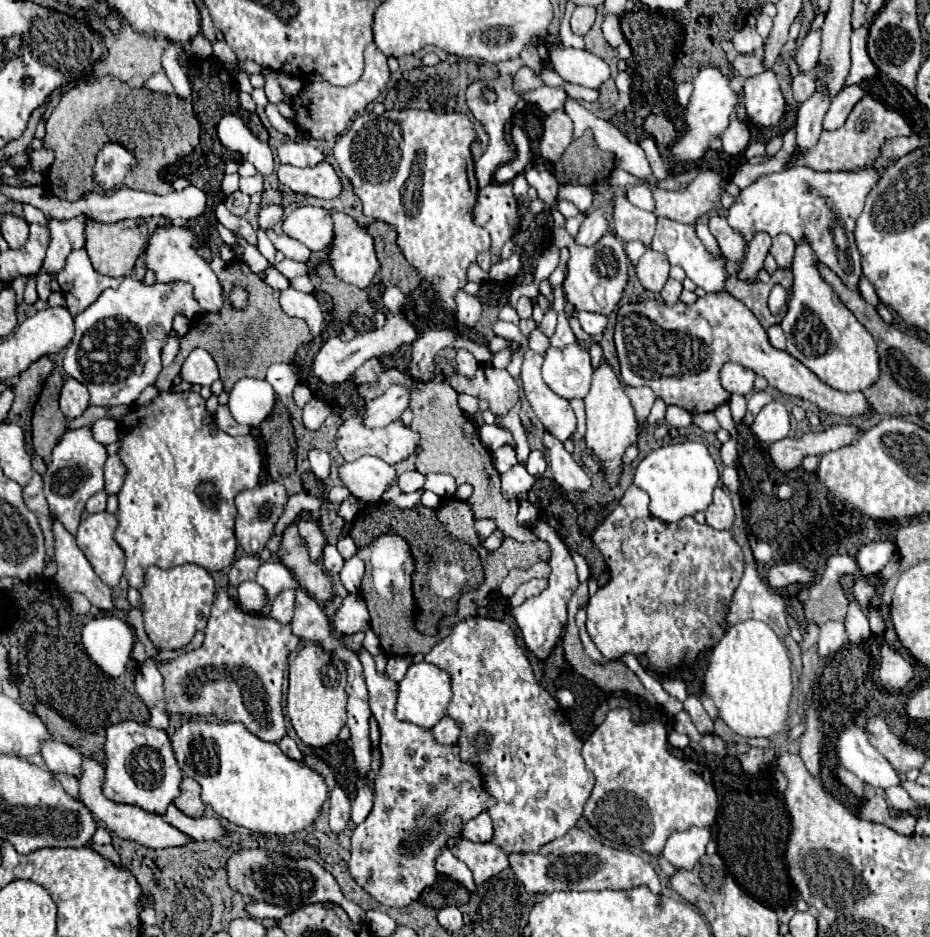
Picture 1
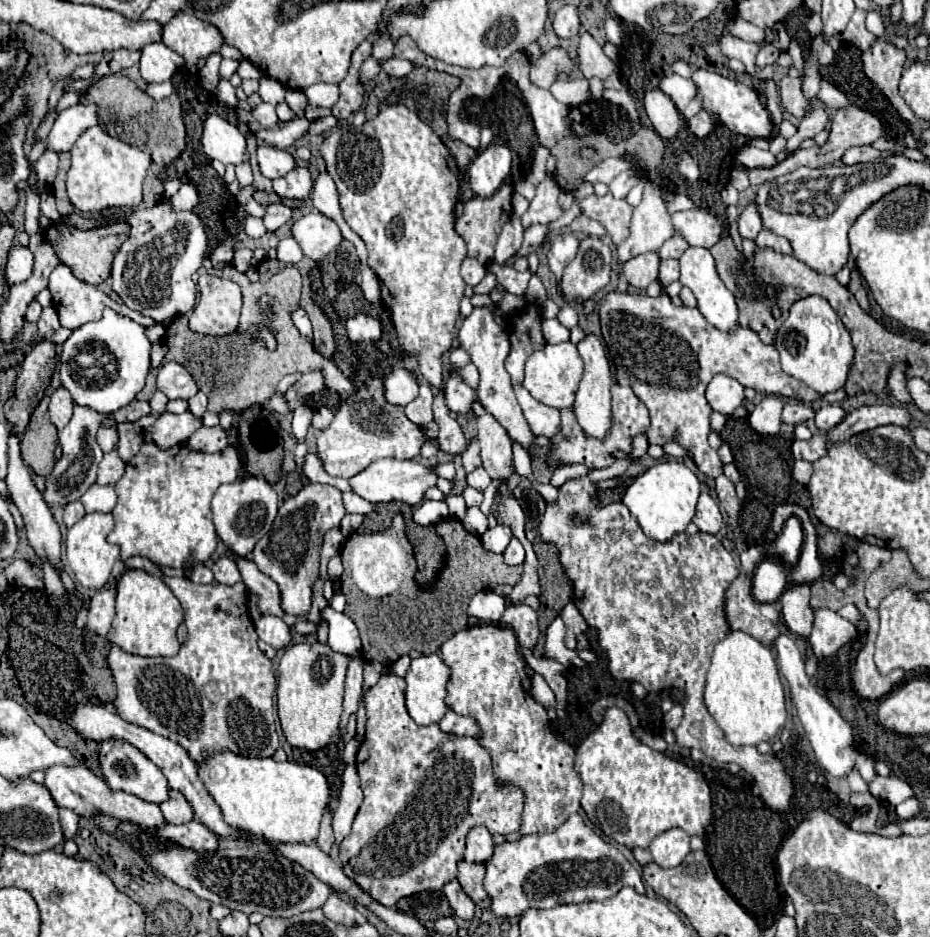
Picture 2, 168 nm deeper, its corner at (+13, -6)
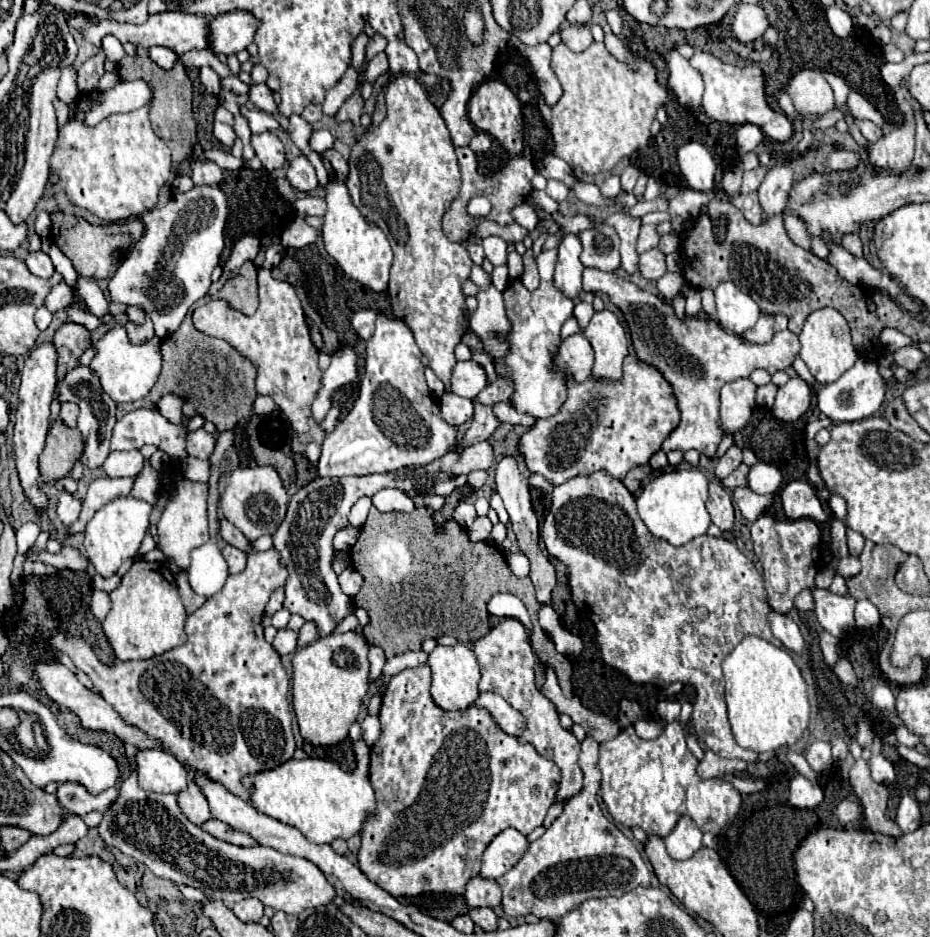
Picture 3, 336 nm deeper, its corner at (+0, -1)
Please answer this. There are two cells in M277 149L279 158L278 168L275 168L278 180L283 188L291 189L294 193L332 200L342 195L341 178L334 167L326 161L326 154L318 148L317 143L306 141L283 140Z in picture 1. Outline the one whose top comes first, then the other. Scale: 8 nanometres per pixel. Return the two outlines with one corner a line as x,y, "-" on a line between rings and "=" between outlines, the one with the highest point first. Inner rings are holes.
288,139
283,140
282,143
277,149
277,157
282,164
306,168
326,161
326,154
318,148
315,142
=
328,161
306,168
289,164
279,164
275,168
278,180
283,188
294,193
332,200
342,195
341,178

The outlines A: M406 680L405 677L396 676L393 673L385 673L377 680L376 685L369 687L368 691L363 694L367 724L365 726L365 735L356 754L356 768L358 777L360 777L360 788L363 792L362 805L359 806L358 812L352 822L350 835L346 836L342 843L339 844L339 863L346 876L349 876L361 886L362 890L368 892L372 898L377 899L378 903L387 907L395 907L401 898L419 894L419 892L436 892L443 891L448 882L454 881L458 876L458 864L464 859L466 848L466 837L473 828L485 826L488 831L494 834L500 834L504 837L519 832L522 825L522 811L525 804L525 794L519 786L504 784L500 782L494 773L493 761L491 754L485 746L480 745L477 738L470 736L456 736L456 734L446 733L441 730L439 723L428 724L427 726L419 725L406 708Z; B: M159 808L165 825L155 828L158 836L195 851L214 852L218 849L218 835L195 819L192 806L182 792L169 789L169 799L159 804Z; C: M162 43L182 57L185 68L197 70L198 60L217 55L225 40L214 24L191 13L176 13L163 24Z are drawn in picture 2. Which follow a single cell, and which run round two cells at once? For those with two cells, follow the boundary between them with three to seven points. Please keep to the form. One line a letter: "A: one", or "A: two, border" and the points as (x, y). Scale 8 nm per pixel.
A: one
B: two, border (194, 819), (179, 824), (165, 823)
C: one

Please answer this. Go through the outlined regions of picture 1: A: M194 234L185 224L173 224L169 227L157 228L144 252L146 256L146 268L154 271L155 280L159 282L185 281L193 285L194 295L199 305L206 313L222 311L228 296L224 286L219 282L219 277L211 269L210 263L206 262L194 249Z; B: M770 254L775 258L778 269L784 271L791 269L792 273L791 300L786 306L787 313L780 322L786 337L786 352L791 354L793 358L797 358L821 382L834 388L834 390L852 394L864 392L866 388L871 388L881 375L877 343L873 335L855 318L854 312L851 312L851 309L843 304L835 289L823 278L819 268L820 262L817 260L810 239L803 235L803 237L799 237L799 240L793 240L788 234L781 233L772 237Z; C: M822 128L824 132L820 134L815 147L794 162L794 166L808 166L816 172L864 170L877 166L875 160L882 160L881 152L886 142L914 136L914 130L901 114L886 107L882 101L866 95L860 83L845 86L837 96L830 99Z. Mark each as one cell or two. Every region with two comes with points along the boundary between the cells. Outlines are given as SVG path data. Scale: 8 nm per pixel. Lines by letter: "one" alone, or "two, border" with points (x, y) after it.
A: one
B: two, border (796, 240), (791, 256), (791, 268)
C: two, border (866, 95), (850, 110), (845, 121), (838, 128), (824, 131)

